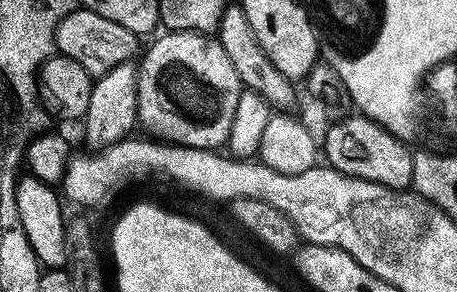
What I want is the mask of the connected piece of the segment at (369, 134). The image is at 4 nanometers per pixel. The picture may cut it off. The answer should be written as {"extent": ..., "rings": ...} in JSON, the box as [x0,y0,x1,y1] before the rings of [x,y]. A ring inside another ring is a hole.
{"extent":[322,115,413,189],"rings":[[[349,115],[333,120],[332,126],[322,137],[322,157],[331,168],[347,177],[357,177],[363,181],[379,181],[392,189],[404,189],[412,179],[413,150],[407,149],[405,142],[395,137],[388,129],[383,129],[377,121],[363,115]]]}

